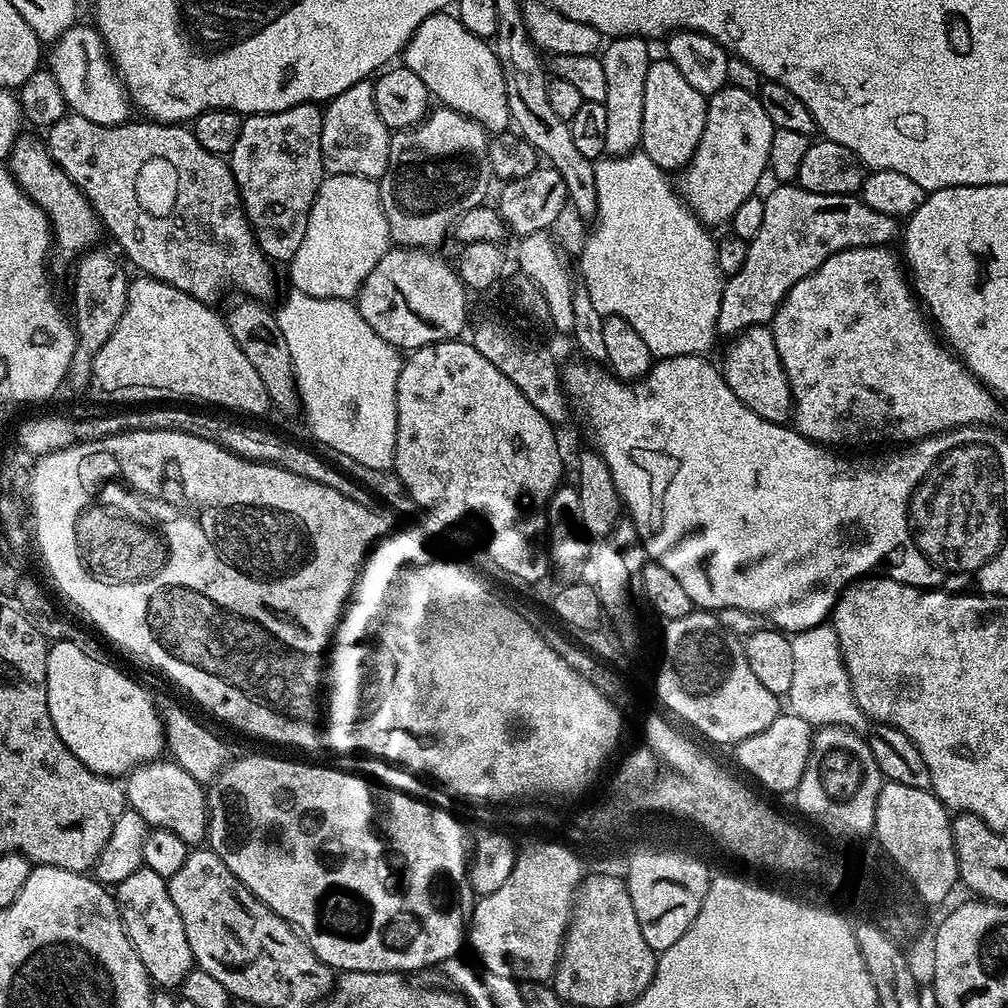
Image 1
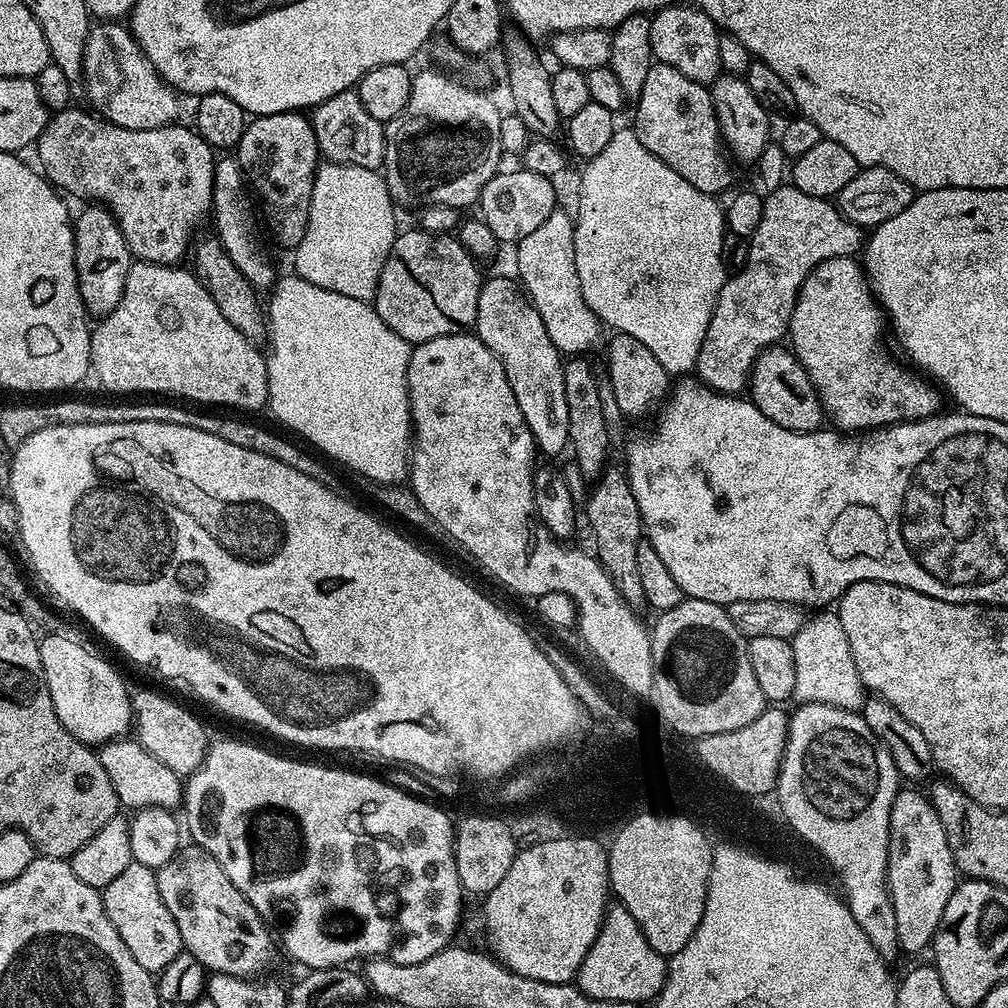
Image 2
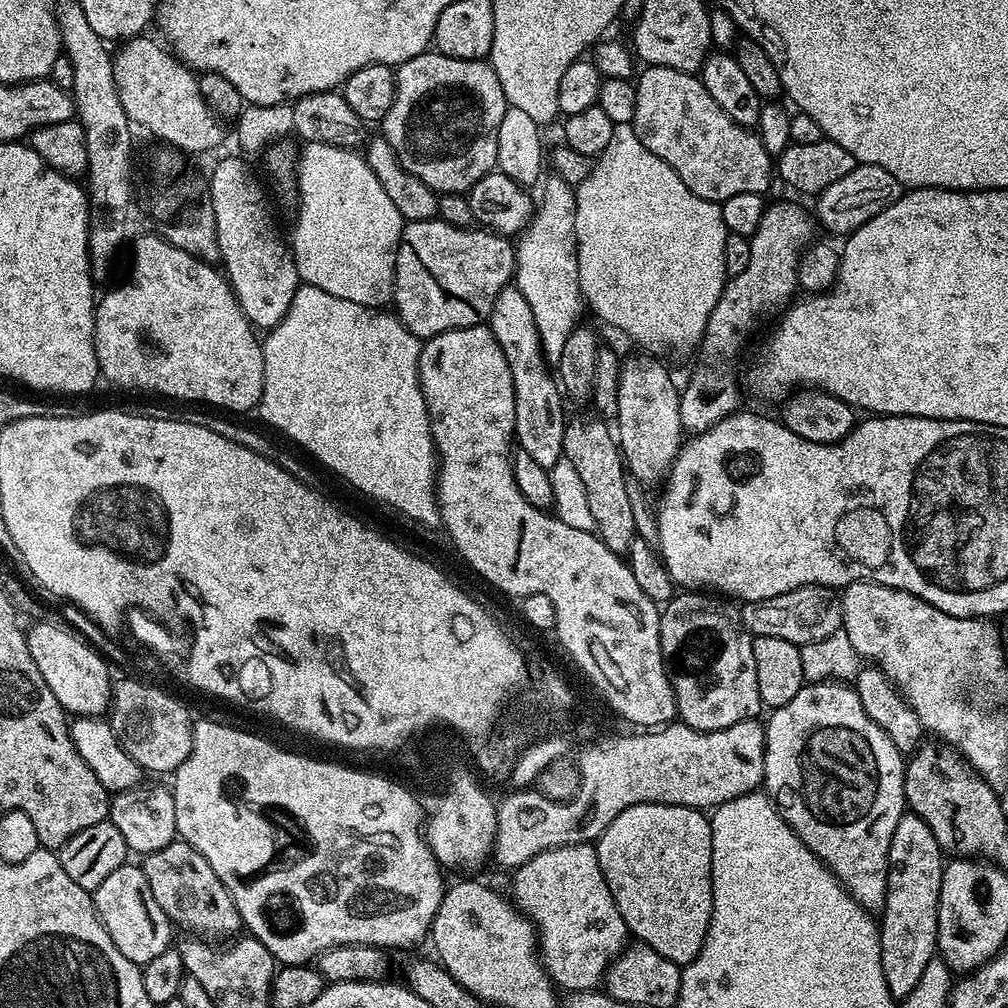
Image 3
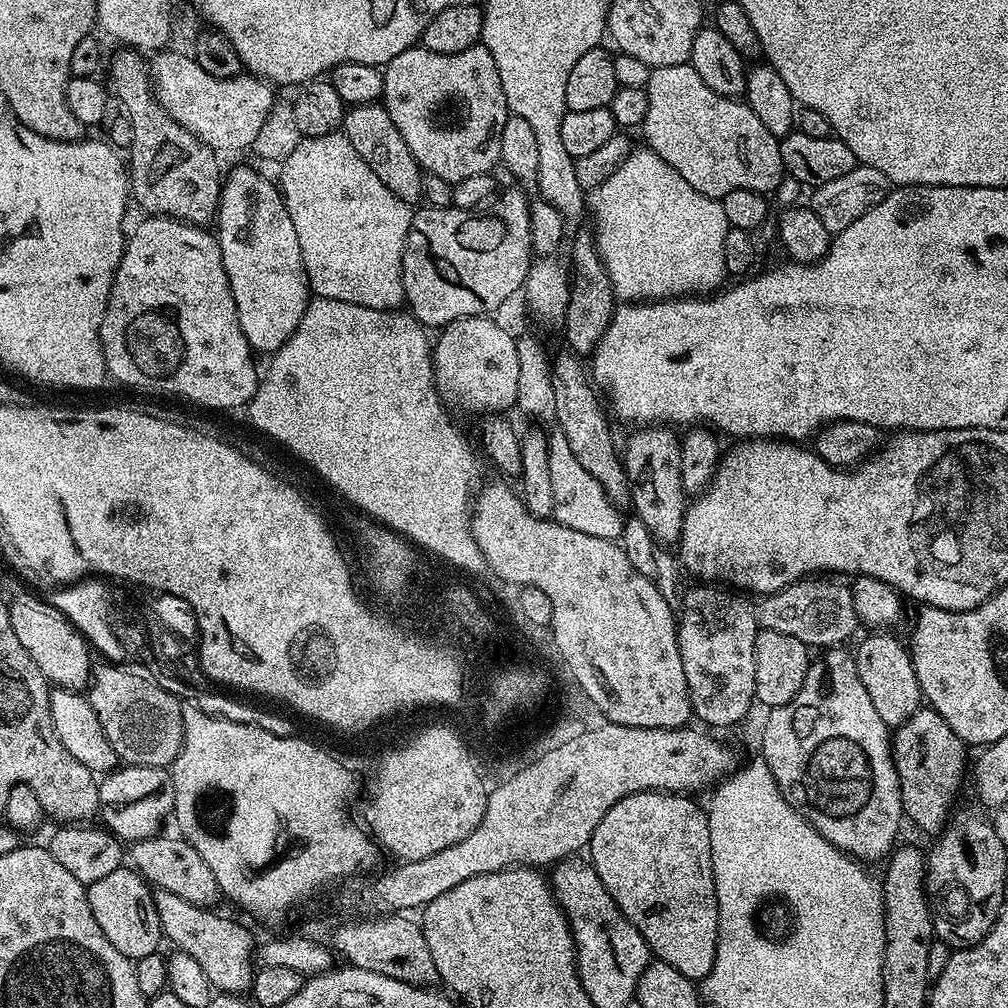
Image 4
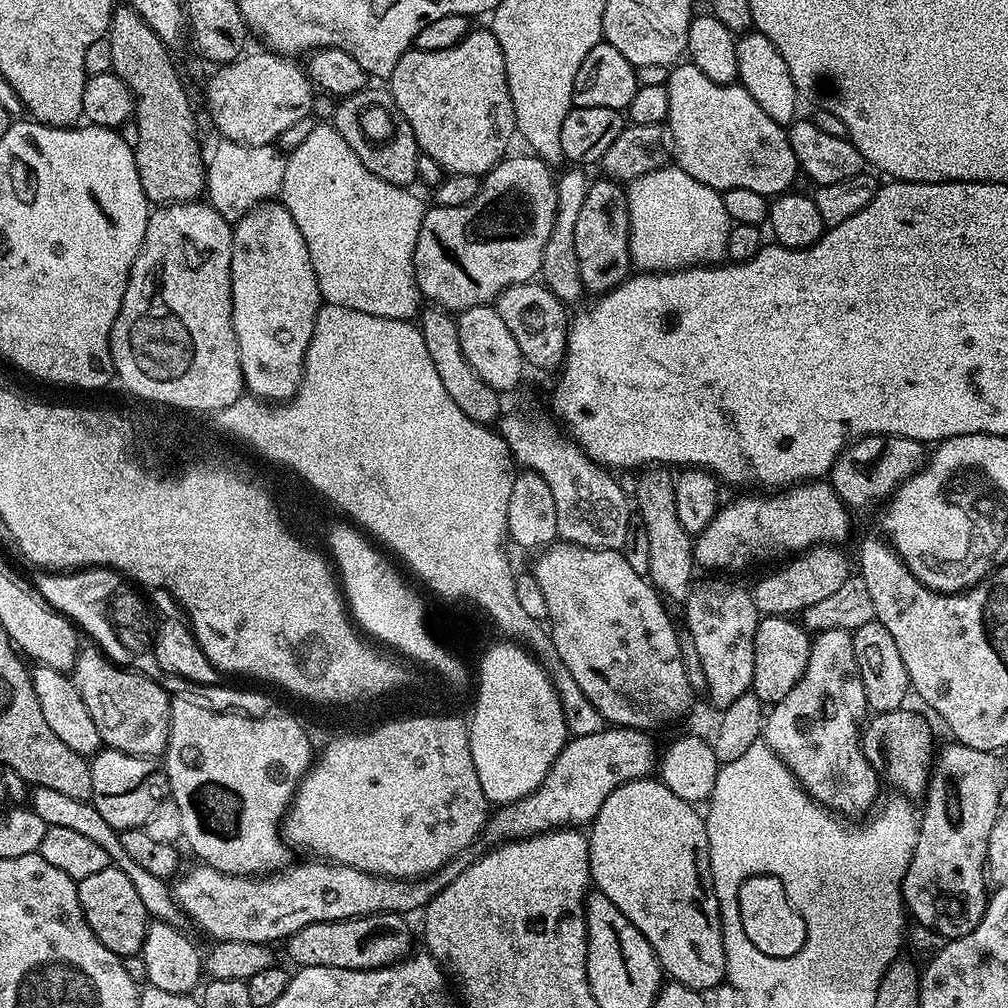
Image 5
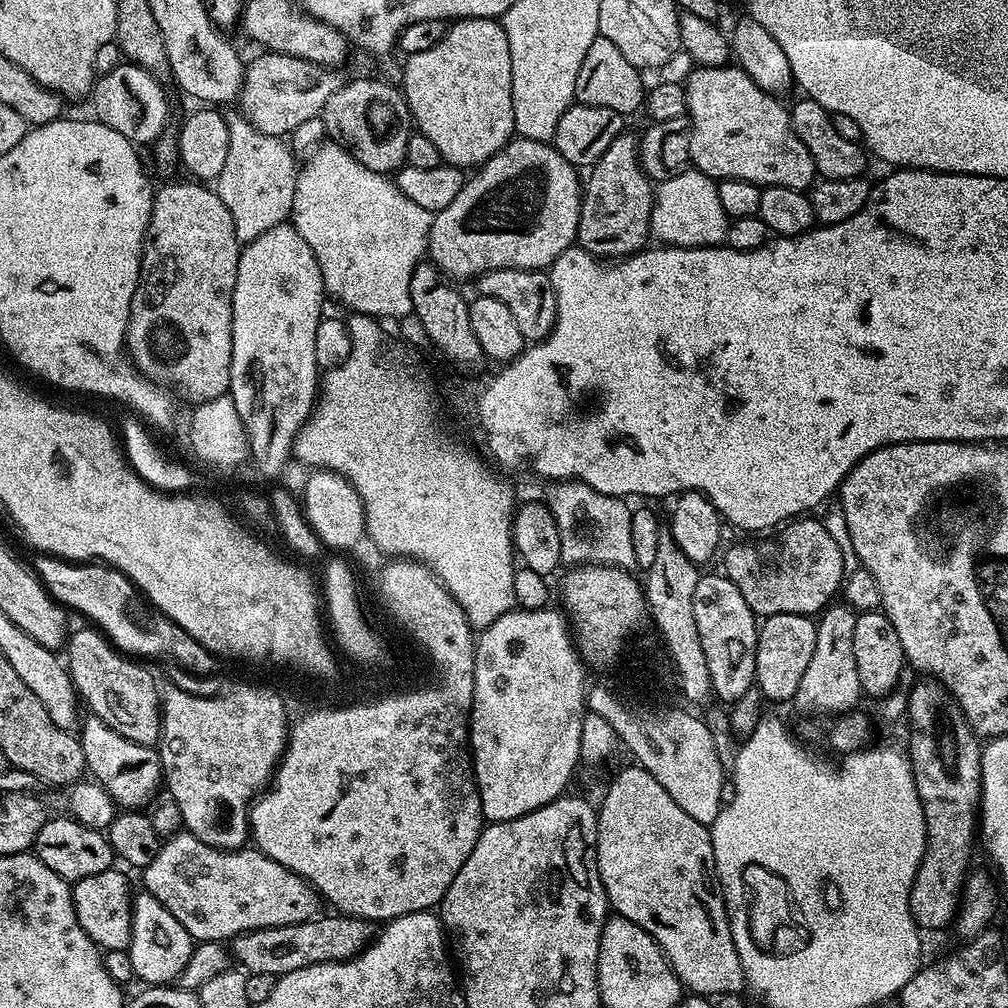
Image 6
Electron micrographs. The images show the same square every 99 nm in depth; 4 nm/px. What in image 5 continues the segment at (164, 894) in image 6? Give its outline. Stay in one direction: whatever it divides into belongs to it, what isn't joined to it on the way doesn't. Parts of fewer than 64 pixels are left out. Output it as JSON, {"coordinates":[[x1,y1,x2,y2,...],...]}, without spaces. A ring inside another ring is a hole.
{"coordinates":[[457,858,444,865,434,878,409,883,331,862,312,863,316,864,293,863,283,870,257,876,231,876,214,870,209,864,197,863,196,868,185,871,175,881,174,895,185,917,212,936,213,941,258,942,272,946,275,940,283,942,314,922,349,920,376,912,409,914,415,908,423,909,441,888,458,878,466,866,463,859]]}

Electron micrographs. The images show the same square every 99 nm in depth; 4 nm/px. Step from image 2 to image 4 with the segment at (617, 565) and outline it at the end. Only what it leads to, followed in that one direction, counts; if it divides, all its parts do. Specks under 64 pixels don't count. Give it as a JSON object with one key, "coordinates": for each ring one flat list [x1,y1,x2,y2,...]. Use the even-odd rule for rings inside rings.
{"coordinates":[[561,350,551,361,554,406,556,407,554,424,559,431,563,432,566,442,570,444,571,453,578,458,583,469,597,479,610,502,618,509,624,510,630,504,630,489,624,461,618,451,618,444,616,448,615,442,612,441,612,428,608,425,609,413,602,405,597,389,590,383,590,376,585,365,583,368,579,363,583,364,567,350]]}

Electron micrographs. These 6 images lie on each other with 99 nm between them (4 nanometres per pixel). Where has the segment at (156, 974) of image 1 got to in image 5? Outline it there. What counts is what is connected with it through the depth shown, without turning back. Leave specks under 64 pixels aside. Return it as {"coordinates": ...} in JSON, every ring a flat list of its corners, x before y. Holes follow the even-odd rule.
{"coordinates":[[111,866,106,870,98,870,98,874,90,874,90,878,79,880,76,889,82,914,90,930,94,930,98,942,102,942,106,950,123,958,137,955,143,949,150,917,146,906,142,906,142,901,134,891,134,882,130,882,130,878,122,874,122,870]]}

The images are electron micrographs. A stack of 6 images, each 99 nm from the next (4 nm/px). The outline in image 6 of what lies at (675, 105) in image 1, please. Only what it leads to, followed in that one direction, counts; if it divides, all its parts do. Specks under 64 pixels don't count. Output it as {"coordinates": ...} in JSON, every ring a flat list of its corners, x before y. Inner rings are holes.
{"coordinates":[[739,66,723,68,693,67,683,83,688,107,686,119,690,125,688,145,690,161,695,171,704,172,713,180,745,180,761,186,786,186,808,190,813,187,818,173,810,150,802,146,798,134,792,129,792,117,787,107,779,104,775,95,758,86]]}

